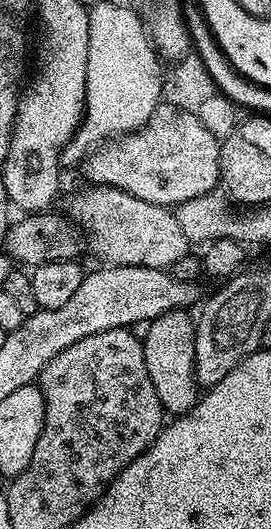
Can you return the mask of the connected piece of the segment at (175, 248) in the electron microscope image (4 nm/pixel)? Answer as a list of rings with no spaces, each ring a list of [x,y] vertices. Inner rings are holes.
[[[94,186],[89,190],[91,192],[84,193],[75,202],[72,216],[76,221],[77,227],[84,233],[89,247],[91,244],[94,247],[95,254],[102,259],[99,261],[105,262],[110,266],[119,264],[136,266],[139,264],[145,268],[165,268],[169,270],[176,262],[180,262],[180,258],[191,255],[192,241],[186,237],[184,230],[180,230],[178,217],[169,207],[141,201],[140,198],[136,198],[122,189]]]

